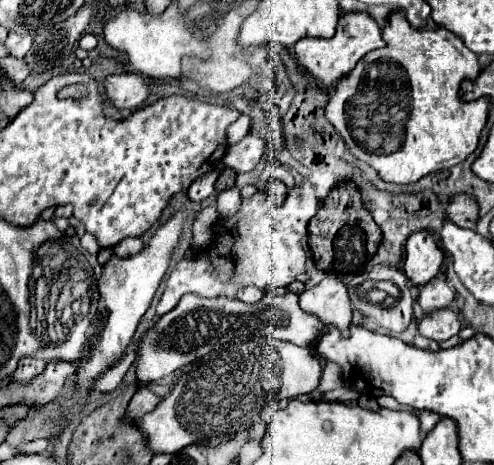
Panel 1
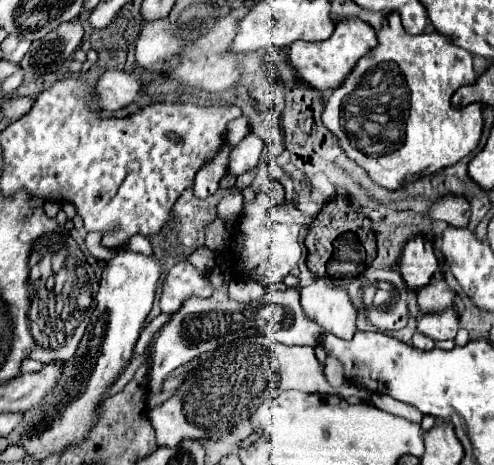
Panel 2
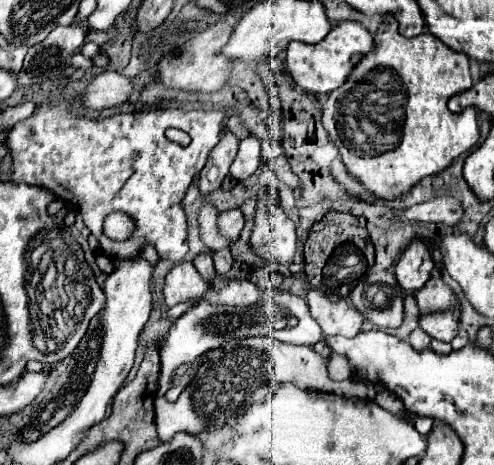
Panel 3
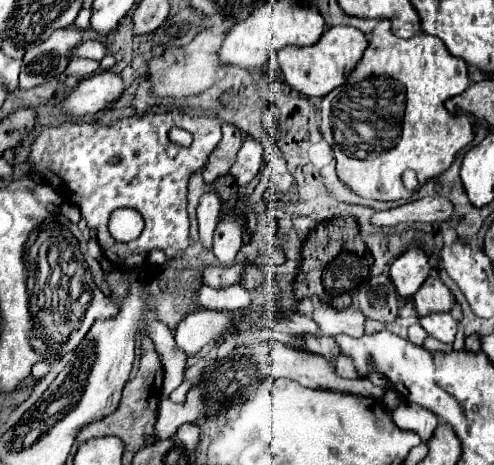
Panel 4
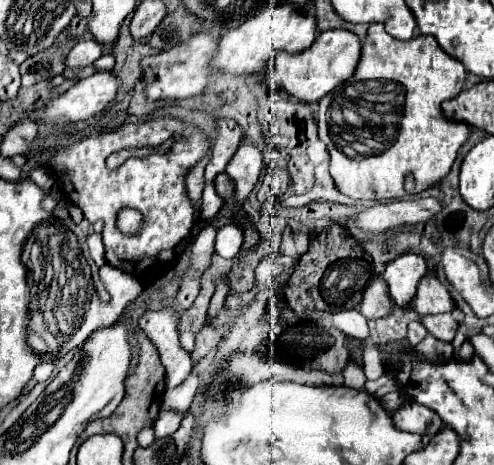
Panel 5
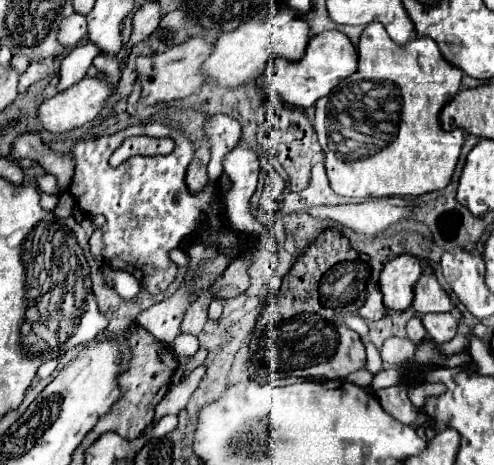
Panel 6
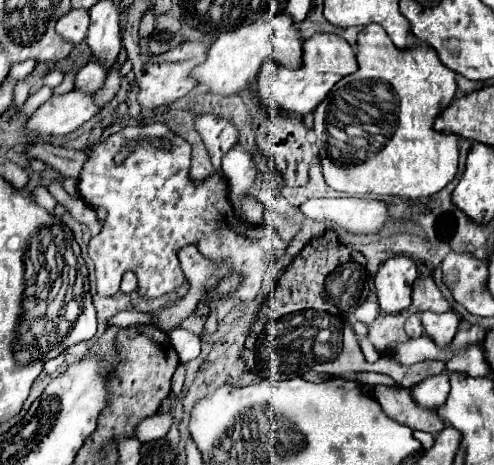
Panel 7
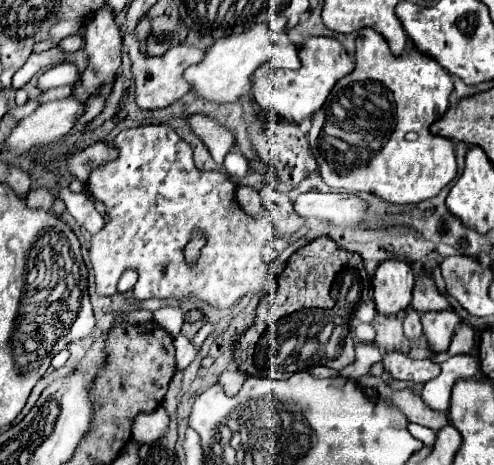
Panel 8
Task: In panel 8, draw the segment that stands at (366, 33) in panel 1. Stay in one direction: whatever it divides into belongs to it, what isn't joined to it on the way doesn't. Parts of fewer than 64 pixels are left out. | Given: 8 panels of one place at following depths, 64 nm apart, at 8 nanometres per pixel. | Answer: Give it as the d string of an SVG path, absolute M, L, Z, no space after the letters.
M310 36L300 48L300 70L270 70L268 74L252 76L252 96L264 112L274 112L288 122L302 122L322 108L332 86L354 70L354 62L348 56L346 48L328 36Z

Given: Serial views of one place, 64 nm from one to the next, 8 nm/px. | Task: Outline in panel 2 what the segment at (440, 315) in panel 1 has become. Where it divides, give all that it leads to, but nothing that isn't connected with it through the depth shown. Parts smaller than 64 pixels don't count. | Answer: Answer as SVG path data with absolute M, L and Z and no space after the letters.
M452 308L436 314L424 314L418 322L418 332L432 340L450 340L458 332L458 316Z

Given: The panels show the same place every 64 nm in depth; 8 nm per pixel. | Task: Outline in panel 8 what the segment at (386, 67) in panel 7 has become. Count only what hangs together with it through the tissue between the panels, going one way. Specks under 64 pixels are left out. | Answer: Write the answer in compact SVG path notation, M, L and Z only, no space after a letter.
M362 28L356 36L356 54L354 54L354 60L356 60L356 68L354 72L350 72L348 76L344 76L342 80L336 82L336 86L332 88L326 104L312 116L312 128L308 132L308 140L310 140L310 146L314 148L314 156L316 156L316 162L320 166L320 176L322 180L330 186L330 188L336 188L336 190L348 190L348 192L370 192L378 198L384 198L392 204L414 204L414 202L420 202L420 200L426 200L426 198L432 198L436 196L448 182L452 182L452 178L456 176L456 152L454 152L454 142L450 138L442 138L442 136L434 136L430 134L430 126L434 120L438 120L448 104L450 104L450 94L454 90L454 84L452 84L452 78L450 74L428 54L420 52L420 50L412 50L412 54L400 54L400 56L394 56L386 38L376 32L374 28Z

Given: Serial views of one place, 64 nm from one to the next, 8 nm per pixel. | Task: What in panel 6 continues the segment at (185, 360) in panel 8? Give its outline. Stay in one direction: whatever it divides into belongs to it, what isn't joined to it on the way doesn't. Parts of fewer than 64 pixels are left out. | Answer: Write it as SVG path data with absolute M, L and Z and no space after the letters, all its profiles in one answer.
M180 334L176 338L176 350L180 350L186 356L192 356L198 350L198 340L192 334Z

